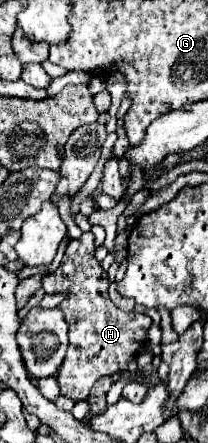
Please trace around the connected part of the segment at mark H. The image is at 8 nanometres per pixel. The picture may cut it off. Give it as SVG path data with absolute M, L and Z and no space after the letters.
M85 232L81 238L69 242L61 266L43 278L43 290L47 294L69 290L69 298L59 304L65 314L65 322L69 324L69 348L59 368L57 382L61 386L61 394L75 402L85 400L99 378L111 376L117 370L125 370L129 360L145 346L147 330L151 326L149 316L141 312L123 312L113 306L107 294L107 274L93 254L93 234Z

